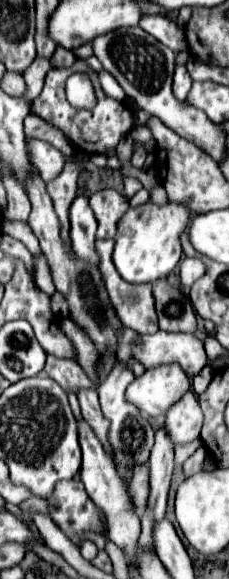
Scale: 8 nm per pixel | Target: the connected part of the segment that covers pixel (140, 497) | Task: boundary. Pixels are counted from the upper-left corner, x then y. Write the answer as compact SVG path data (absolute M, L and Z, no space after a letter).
M146 466L134 468L134 478L130 480L130 494L138 508L146 508L146 500L148 500L148 468Z

